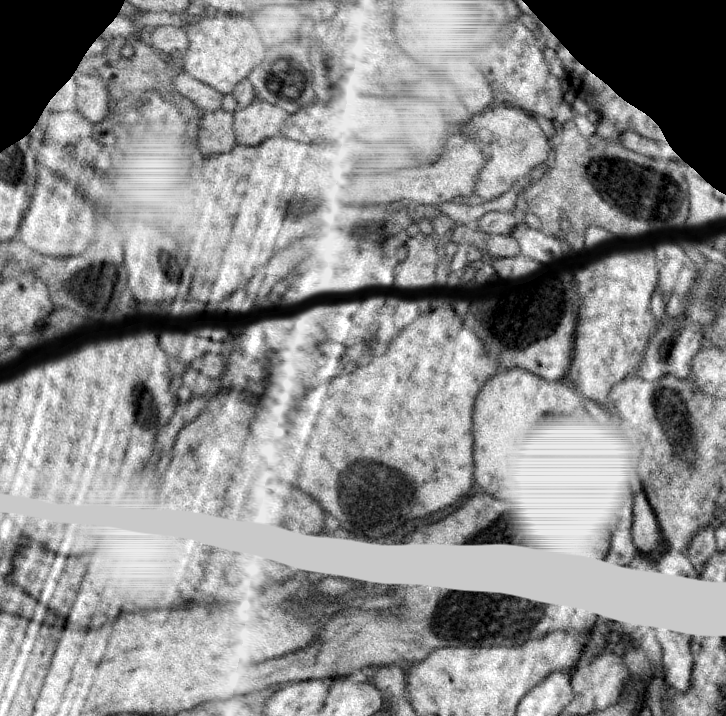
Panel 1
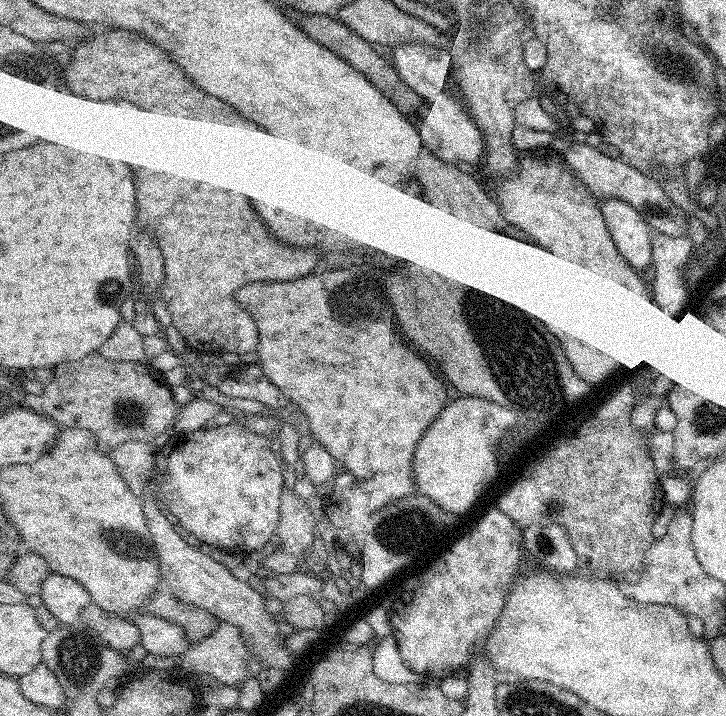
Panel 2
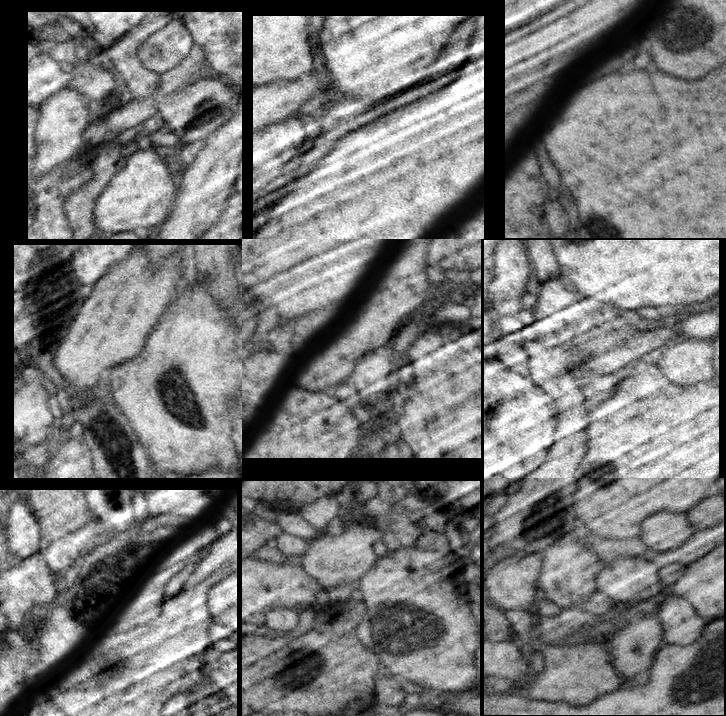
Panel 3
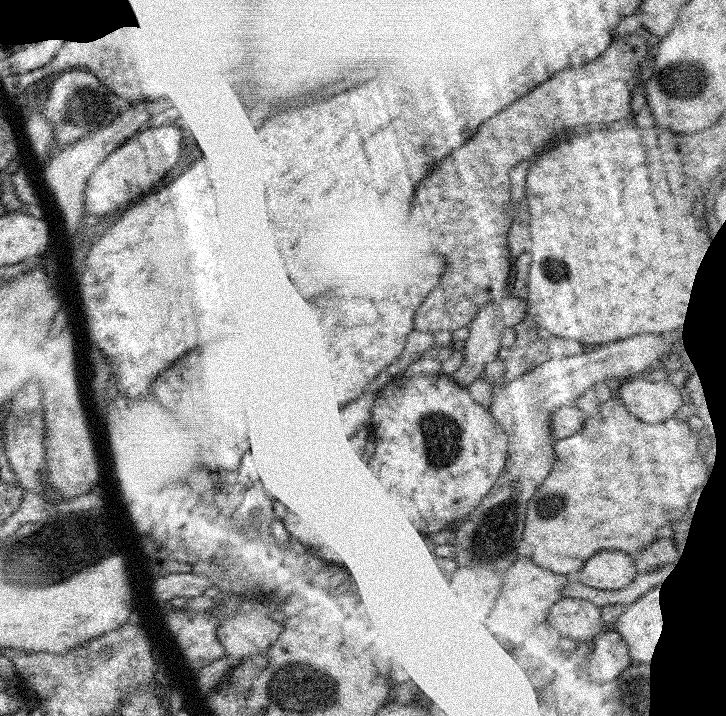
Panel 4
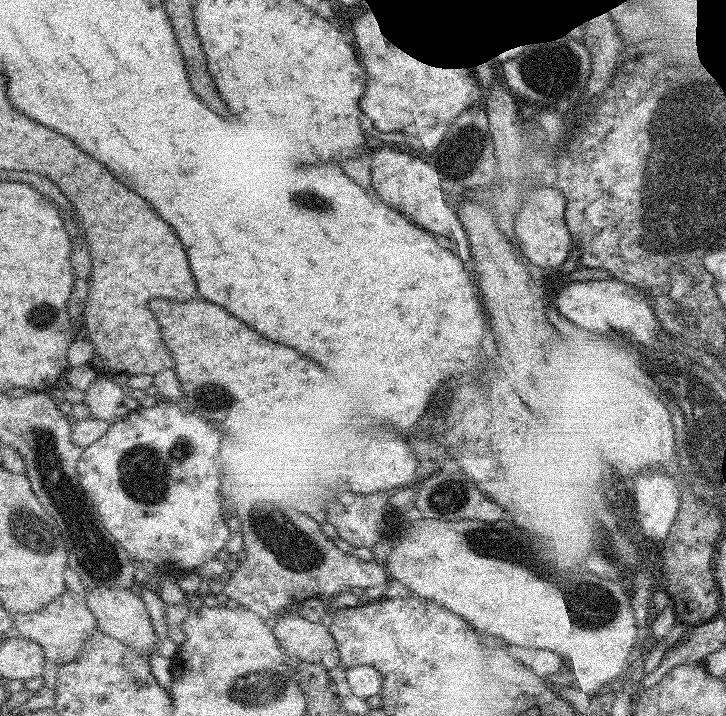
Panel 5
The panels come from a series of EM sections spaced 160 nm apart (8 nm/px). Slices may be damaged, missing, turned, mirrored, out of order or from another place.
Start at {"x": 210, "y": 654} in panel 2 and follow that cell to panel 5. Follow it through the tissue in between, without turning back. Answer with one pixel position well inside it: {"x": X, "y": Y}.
{"x": 120, "y": 614}

